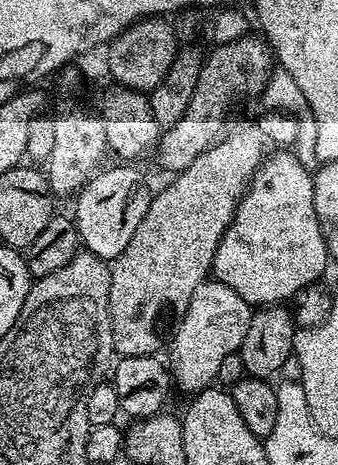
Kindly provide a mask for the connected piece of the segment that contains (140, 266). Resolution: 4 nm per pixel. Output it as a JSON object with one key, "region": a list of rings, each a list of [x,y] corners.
{"region":[[[266,111],[265,116],[257,116],[254,120],[245,120],[233,133],[212,144],[187,170],[176,173],[173,180],[161,193],[154,195],[147,206],[147,214],[143,214],[143,222],[139,222],[139,230],[131,234],[131,242],[127,242],[127,250],[119,254],[111,264],[111,294],[109,295],[109,313],[113,327],[113,350],[118,357],[152,356],[162,351],[163,340],[157,333],[157,319],[165,307],[174,308],[177,314],[185,311],[191,302],[191,294],[199,290],[199,286],[210,279],[215,250],[237,213],[239,202],[249,189],[249,181],[261,168],[261,163],[278,150],[285,150],[294,143],[297,121],[292,115]]]}

